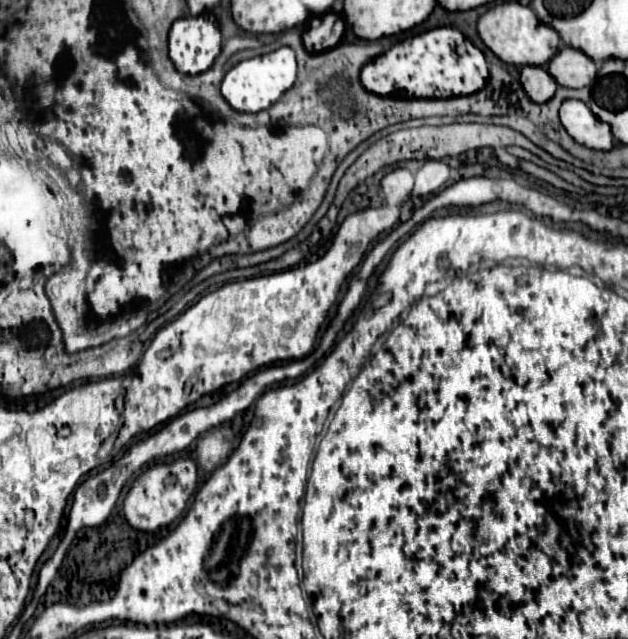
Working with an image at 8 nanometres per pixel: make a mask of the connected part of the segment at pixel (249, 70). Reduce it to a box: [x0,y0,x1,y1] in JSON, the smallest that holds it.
[222,46,296,112]

